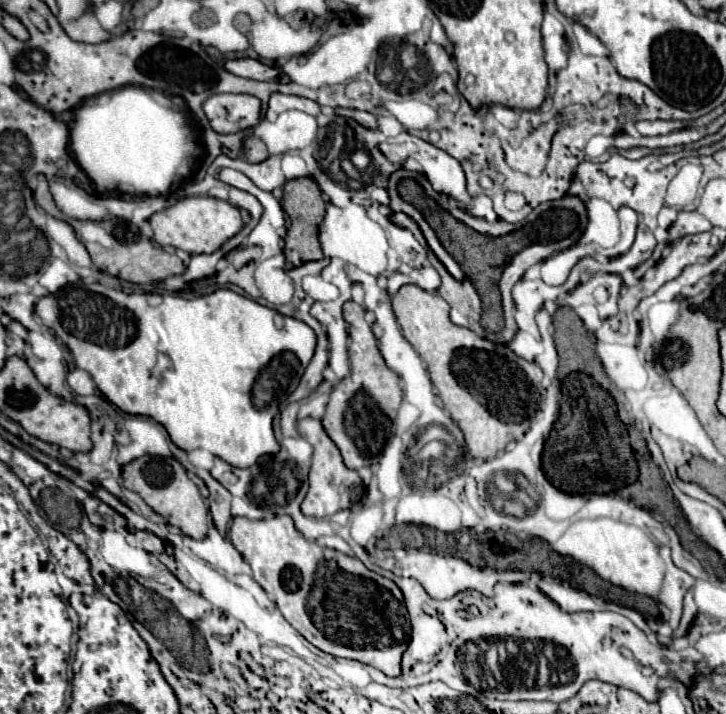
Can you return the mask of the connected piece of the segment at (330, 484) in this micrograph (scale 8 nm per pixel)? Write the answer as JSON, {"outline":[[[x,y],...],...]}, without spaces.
{"outline":[[[316,418],[298,420],[298,432],[300,432],[300,436],[304,436],[314,446],[312,470],[310,470],[310,490],[308,490],[308,494],[306,494],[304,502],[302,502],[302,512],[306,516],[324,518],[324,516],[336,514],[338,510],[350,508],[352,506],[352,498],[350,498],[352,486],[362,486],[362,480],[360,480],[358,472],[344,466],[340,450],[330,440],[330,436],[324,432],[320,420],[316,420]]]}

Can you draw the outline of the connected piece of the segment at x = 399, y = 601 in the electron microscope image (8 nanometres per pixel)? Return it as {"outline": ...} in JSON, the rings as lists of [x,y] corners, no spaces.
{"outline":[[[288,515],[274,516],[266,520],[250,520],[236,516],[232,518],[228,532],[234,548],[250,564],[254,580],[276,602],[284,618],[310,644],[314,644],[326,654],[370,664],[386,676],[400,676],[400,660],[410,642],[410,616],[404,606],[402,592],[392,580],[368,570],[358,558],[346,556],[338,550],[322,548],[314,540],[306,540],[296,530],[292,518]]]}

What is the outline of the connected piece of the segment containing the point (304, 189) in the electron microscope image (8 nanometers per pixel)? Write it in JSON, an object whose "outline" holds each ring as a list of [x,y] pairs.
{"outline":[[[312,178],[288,180],[284,184],[282,206],[284,206],[284,212],[288,214],[288,218],[292,220],[290,228],[288,228],[288,234],[286,234],[286,246],[284,246],[286,264],[290,268],[294,268],[294,266],[300,266],[304,262],[324,258],[324,254],[320,250],[320,242],[318,242],[318,226],[324,220],[326,204],[324,204],[324,198],[322,198],[322,192],[320,192],[318,184]]]}

